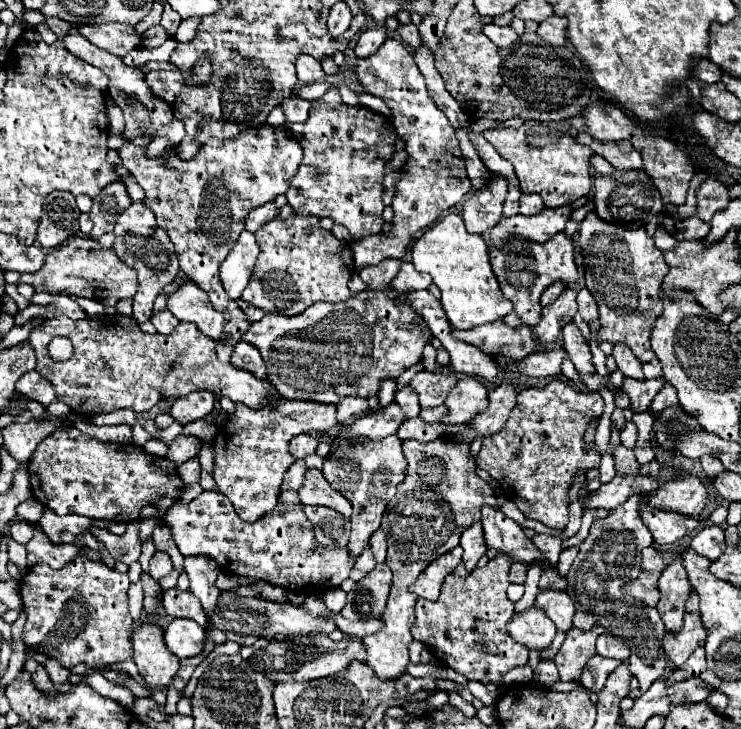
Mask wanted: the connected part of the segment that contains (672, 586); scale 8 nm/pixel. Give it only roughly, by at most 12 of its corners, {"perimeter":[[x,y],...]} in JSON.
{"perimeter":[[676,554],[658,582],[666,630],[680,630],[692,592],[684,558]]}

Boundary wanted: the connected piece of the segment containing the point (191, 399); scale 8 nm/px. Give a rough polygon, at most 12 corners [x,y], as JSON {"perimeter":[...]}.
{"perimeter":[[190,392],[174,400],[170,414],[188,422],[208,416],[212,392]]}

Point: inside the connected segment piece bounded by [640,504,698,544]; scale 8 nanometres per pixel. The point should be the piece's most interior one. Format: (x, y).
(666, 527)

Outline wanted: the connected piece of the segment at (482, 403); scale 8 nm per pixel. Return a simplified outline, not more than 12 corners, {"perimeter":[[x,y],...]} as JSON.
{"perimeter":[[464,376],[448,394],[448,424],[488,408],[488,388]]}

